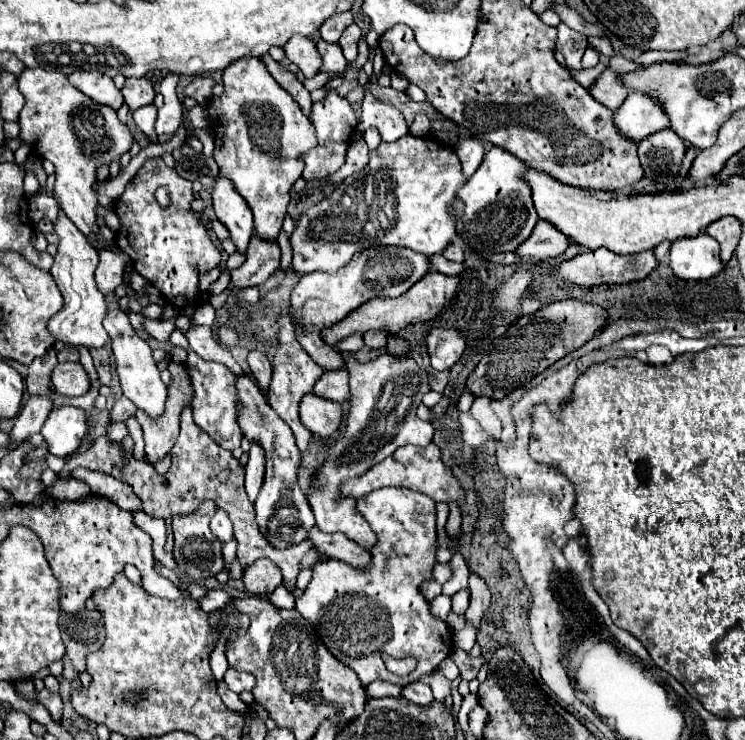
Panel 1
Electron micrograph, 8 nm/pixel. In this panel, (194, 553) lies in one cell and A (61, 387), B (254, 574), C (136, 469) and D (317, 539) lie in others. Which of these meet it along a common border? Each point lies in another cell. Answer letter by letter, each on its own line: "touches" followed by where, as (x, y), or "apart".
A: apart
B: apart
C: touches (197, 506)
D: apart

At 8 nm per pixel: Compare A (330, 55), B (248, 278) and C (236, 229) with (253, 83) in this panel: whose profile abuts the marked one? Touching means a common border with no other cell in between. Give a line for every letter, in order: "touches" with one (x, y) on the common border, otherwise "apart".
A: apart
B: touches (264, 240)
C: touches (241, 197)

